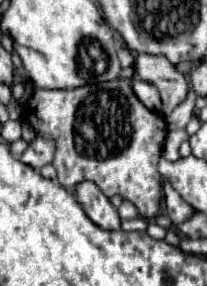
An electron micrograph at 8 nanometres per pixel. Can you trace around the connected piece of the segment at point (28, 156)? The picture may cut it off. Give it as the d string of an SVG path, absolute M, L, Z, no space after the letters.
M35 136L27 150L21 154L21 162L23 164L29 164L31 168L35 170L41 170L41 166L49 164L53 160L53 142L41 138L41 136Z

